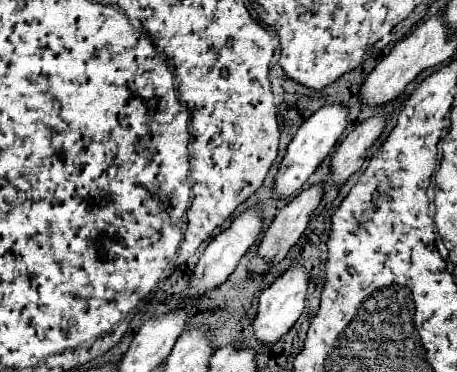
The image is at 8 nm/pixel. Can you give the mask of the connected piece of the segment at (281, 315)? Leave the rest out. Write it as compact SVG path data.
M296 260L286 272L282 272L270 284L270 288L266 288L262 292L260 308L258 308L258 314L252 322L256 338L260 338L266 344L272 344L278 338L282 338L294 326L294 322L300 318L300 314L304 310L304 300L306 300L306 294L308 294L308 282L310 282L310 276L308 276L304 264L300 260Z

